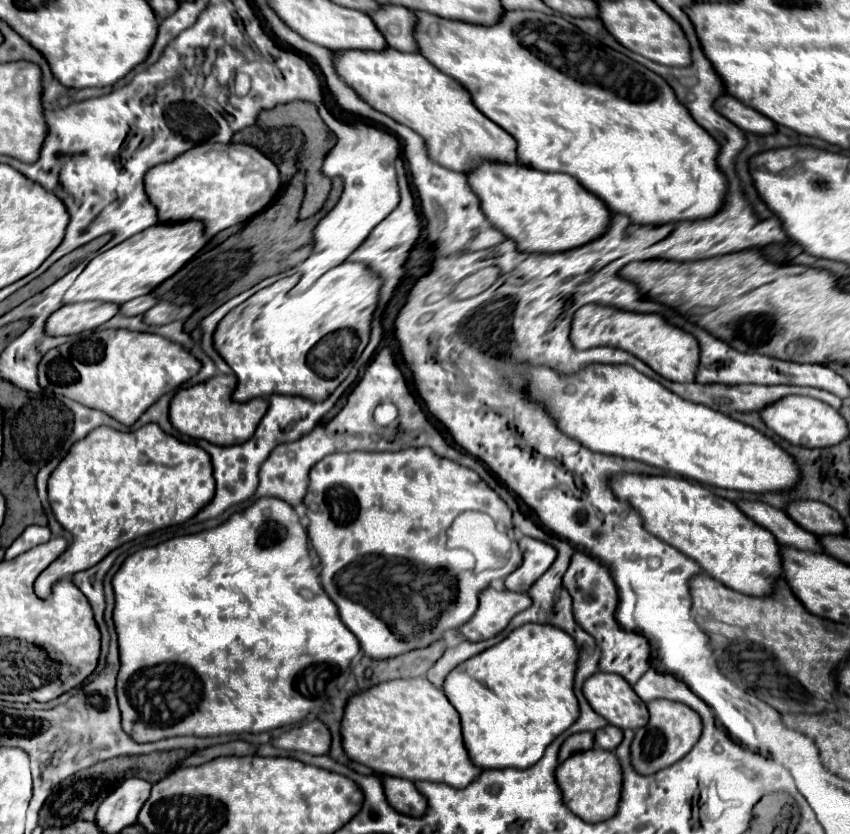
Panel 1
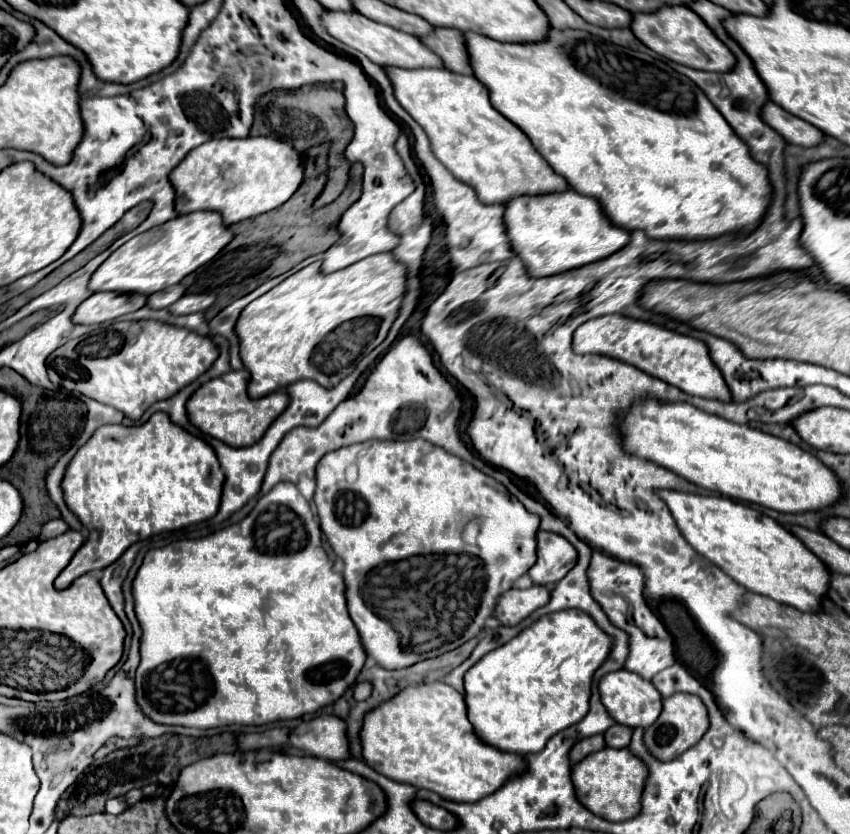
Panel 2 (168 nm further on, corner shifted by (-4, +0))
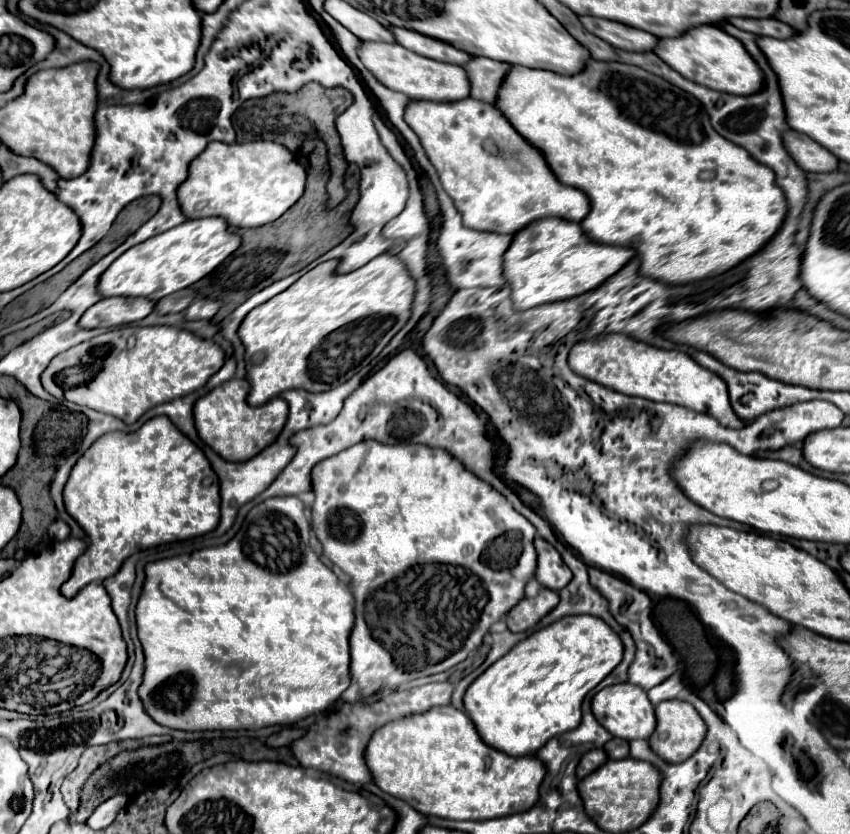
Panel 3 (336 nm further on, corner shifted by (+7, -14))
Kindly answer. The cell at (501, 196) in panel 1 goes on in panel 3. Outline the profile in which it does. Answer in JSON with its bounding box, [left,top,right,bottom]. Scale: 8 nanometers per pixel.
[503,218,635,310]

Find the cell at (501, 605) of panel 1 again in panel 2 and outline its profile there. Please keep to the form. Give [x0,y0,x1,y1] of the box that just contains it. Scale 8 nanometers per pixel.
[496,586,550,626]

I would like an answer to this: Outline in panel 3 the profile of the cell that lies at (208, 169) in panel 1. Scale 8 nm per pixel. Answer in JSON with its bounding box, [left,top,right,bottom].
[177,142,305,228]

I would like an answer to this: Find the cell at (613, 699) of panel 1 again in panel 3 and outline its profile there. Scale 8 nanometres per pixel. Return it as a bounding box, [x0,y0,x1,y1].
[591,682,655,740]

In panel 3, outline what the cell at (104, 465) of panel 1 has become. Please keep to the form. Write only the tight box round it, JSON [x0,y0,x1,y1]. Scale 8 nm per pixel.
[61,416,219,598]

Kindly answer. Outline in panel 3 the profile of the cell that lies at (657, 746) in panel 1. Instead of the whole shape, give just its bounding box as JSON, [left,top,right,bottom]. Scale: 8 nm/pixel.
[649,700,707,764]

